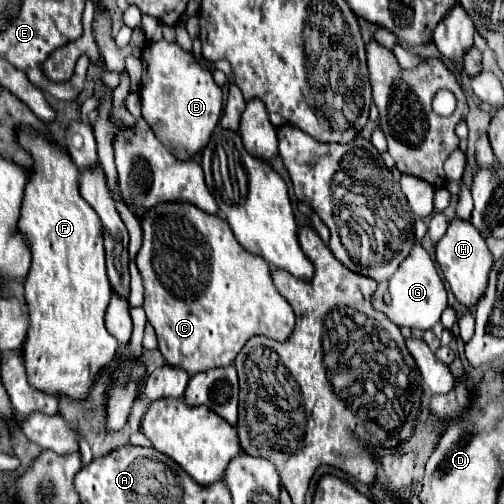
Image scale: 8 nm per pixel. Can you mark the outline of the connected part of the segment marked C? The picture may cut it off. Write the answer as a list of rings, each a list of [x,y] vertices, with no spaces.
[[[170,201],[148,209],[142,219],[144,241],[136,255],[138,269],[144,277],[144,309],[156,329],[158,349],[168,365],[184,367],[190,375],[212,367],[228,367],[252,335],[266,335],[286,341],[294,327],[294,311],[272,283],[272,271],[260,255],[252,255],[236,243],[232,229],[222,217],[210,215],[192,203]]]

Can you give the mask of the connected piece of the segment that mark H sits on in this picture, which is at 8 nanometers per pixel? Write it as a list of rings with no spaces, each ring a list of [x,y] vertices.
[[[454,219],[448,225],[446,235],[436,243],[436,261],[440,263],[444,277],[452,289],[452,293],[456,295],[456,299],[462,305],[476,305],[478,299],[484,295],[486,291],[486,283],[488,283],[488,273],[492,267],[492,255],[486,247],[484,237],[472,227],[470,221],[464,219]]]

